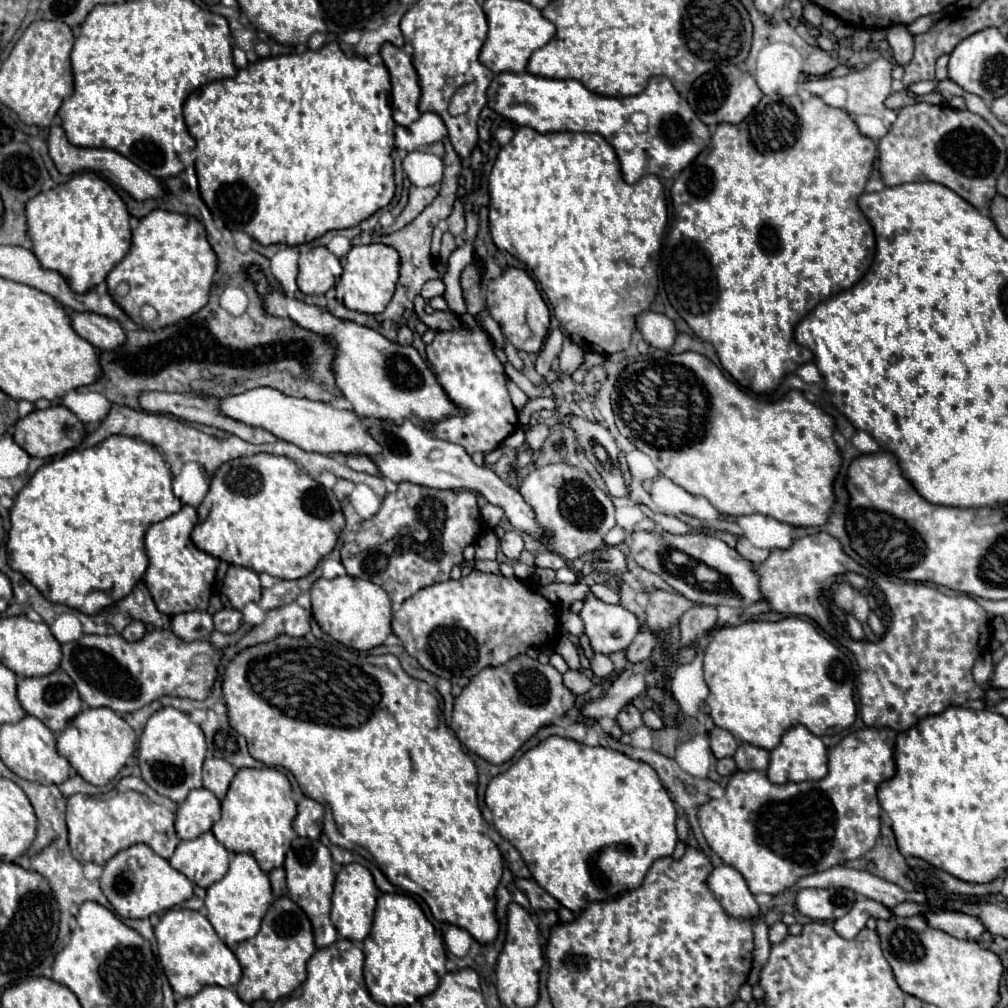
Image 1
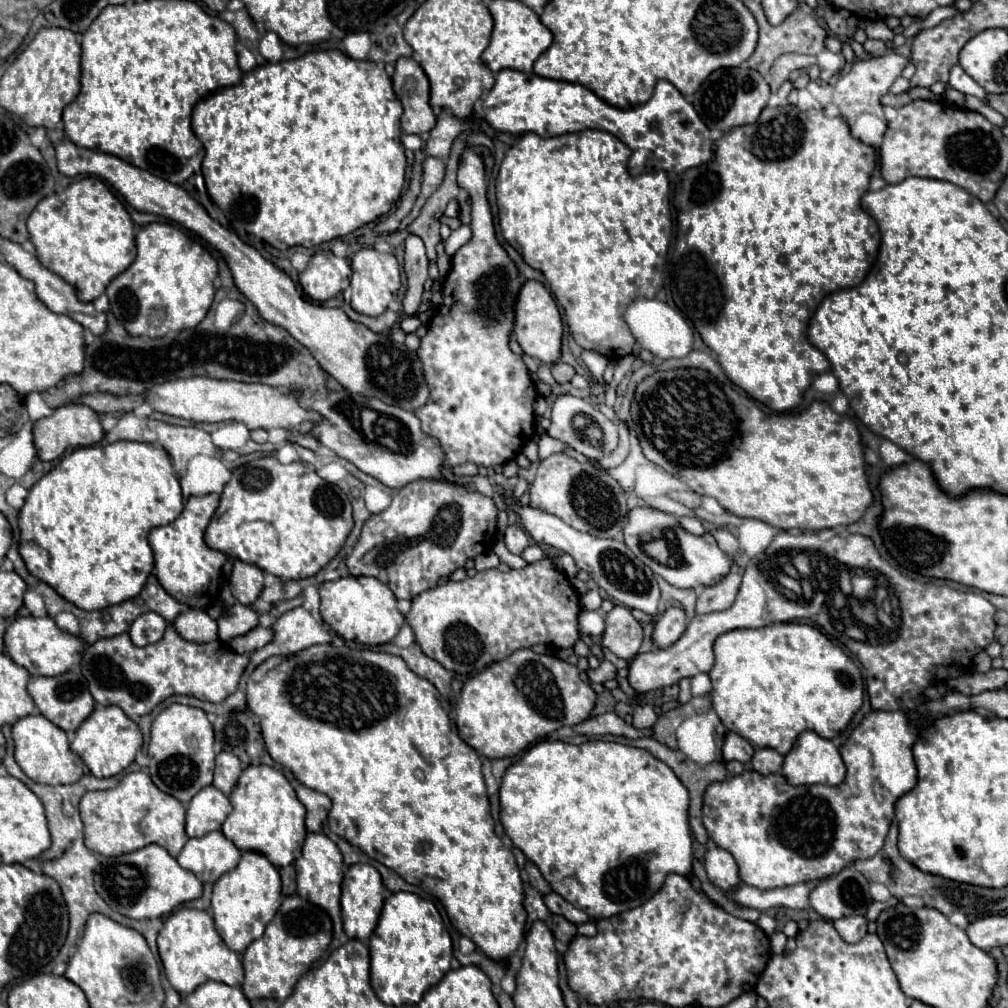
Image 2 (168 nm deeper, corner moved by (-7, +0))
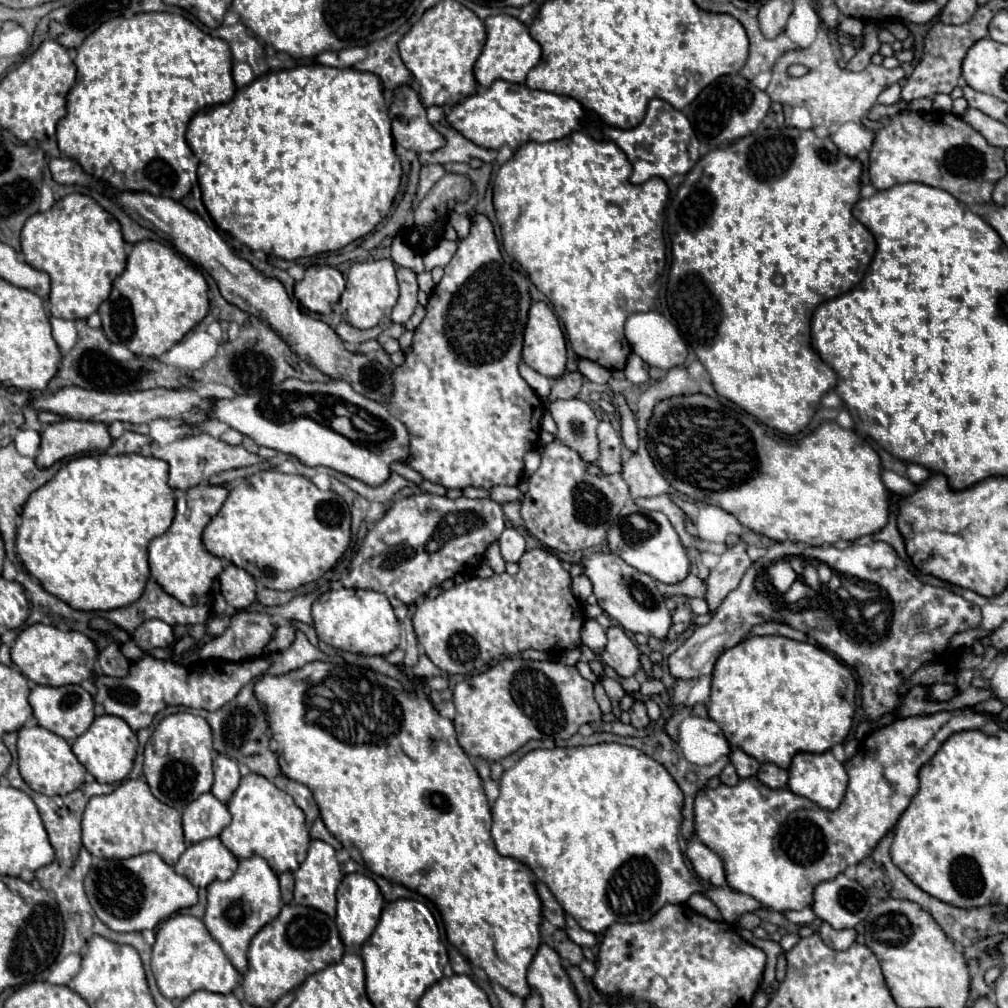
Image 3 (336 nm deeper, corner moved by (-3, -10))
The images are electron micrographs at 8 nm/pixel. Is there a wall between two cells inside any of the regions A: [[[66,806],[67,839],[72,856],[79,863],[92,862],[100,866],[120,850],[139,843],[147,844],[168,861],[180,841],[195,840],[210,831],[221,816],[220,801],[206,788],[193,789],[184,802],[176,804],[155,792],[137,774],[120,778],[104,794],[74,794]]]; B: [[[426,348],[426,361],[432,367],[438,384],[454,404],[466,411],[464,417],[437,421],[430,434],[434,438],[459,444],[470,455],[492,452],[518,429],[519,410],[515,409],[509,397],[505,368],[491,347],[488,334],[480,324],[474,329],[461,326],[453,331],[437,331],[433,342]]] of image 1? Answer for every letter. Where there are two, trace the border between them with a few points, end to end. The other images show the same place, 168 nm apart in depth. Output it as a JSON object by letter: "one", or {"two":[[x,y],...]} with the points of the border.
{"A":{"two":[[178,804],[173,826],[180,840]]},"B":"one"}

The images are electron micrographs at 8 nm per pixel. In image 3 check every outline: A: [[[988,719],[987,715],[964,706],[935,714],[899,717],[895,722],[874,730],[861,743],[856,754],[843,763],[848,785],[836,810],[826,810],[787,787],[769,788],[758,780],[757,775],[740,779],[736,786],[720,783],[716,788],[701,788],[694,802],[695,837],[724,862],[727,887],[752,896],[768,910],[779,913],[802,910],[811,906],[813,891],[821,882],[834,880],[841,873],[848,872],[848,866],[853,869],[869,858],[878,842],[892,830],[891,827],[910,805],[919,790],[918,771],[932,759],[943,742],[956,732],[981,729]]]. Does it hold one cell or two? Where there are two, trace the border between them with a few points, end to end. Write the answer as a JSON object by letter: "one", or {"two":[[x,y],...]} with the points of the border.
{"A":"one"}

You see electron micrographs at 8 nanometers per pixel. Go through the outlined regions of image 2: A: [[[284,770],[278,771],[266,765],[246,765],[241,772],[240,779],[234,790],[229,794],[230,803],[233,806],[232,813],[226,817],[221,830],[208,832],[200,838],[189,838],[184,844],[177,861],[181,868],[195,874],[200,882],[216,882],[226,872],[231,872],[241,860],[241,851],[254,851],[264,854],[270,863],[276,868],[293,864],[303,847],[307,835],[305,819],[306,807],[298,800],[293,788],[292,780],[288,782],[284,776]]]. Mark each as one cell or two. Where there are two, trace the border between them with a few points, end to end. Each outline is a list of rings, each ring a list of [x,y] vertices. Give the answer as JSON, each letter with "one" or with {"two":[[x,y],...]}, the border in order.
{"A":{"two":[[220,831],[231,841],[240,851]]}}

